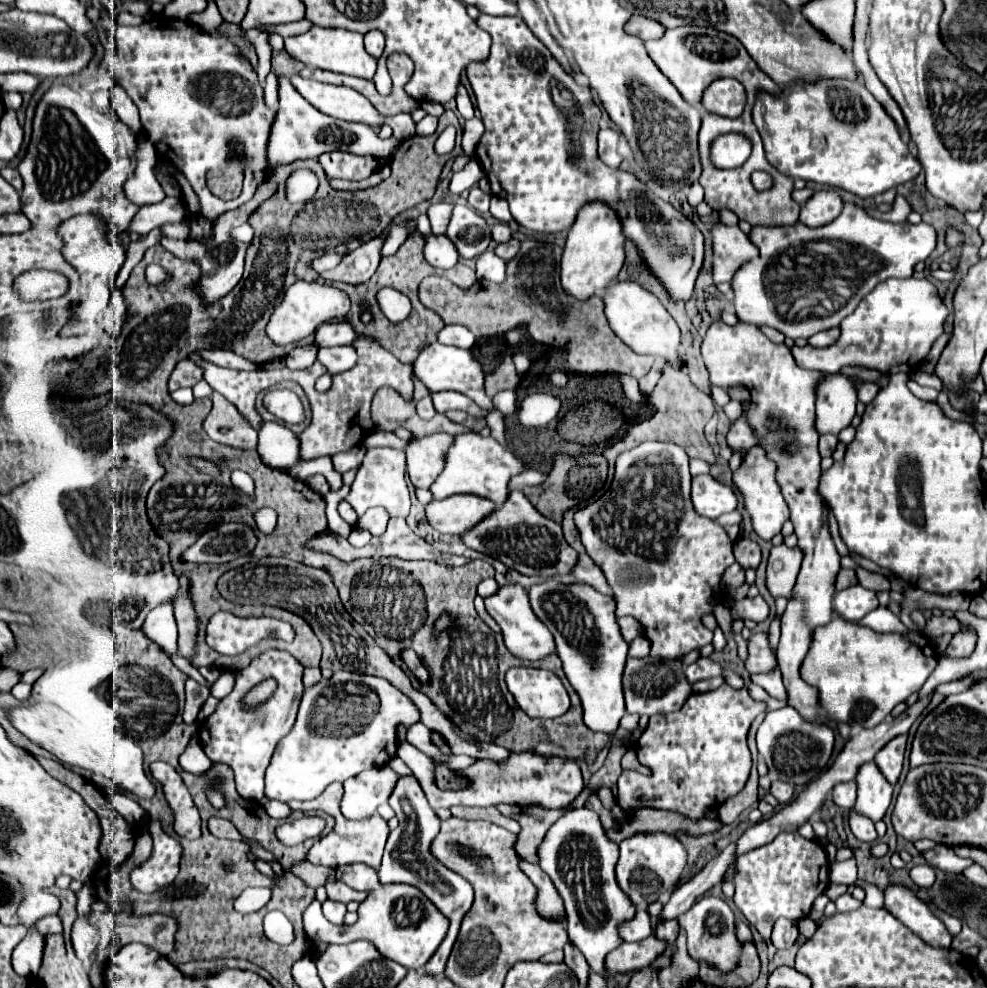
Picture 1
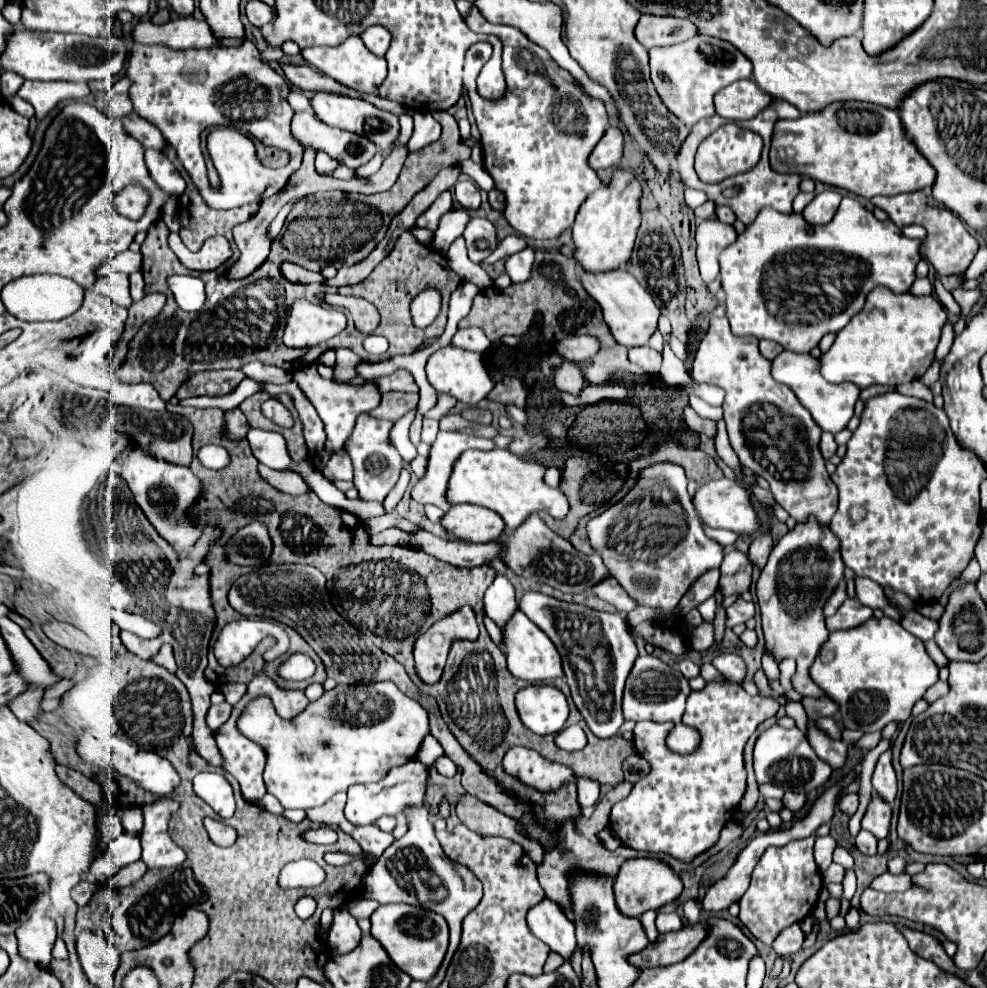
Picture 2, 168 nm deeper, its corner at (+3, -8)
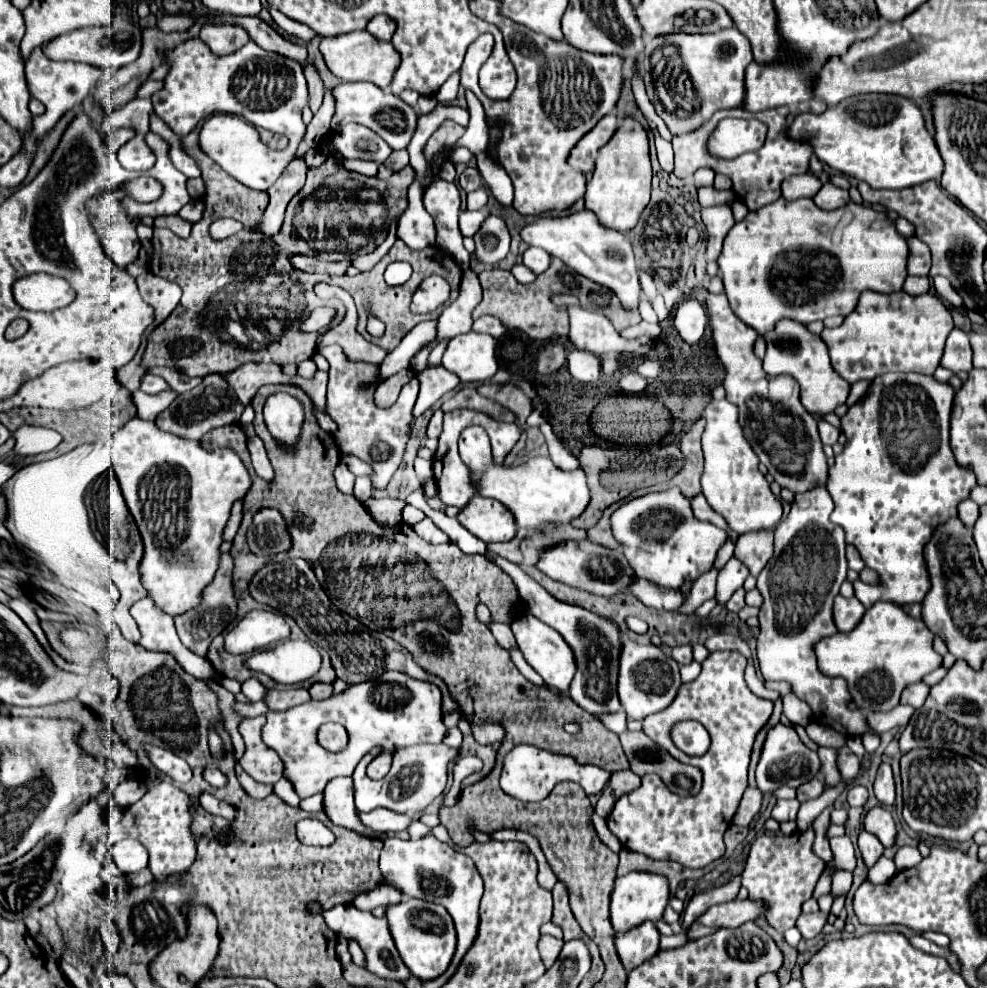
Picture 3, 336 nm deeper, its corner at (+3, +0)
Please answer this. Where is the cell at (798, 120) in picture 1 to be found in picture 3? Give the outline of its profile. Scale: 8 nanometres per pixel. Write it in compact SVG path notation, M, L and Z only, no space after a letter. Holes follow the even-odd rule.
M866 94L842 100L818 116L800 114L790 126L790 136L796 140L806 140L804 132L812 132L808 142L820 162L846 176L862 180L872 188L908 188L928 180L940 180L944 172L942 156L934 136L926 130L920 108L904 96Z

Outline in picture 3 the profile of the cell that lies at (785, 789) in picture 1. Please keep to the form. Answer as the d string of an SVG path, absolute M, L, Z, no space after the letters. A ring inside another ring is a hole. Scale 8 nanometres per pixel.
M814 778L814 780L810 780L810 782L806 782L806 784L802 784L802 786L798 788L798 800L800 800L800 802L814 800L814 798L818 798L822 792L824 792L824 782L818 780L818 778Z

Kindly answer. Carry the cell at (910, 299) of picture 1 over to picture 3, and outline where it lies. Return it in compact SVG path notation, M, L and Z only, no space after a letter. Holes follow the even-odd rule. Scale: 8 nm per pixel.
M862 292L856 310L844 324L838 328L824 328L820 336L828 346L832 368L854 384L858 380L874 380L874 376L888 370L934 374L952 328L952 314L938 296Z

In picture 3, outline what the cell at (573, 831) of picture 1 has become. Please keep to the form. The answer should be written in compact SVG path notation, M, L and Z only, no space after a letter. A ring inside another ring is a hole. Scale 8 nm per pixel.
M654 922L640 924L638 928L624 932L622 936L616 934L616 948L624 968L630 972L638 964L652 958L658 952L658 940L660 932L656 930Z

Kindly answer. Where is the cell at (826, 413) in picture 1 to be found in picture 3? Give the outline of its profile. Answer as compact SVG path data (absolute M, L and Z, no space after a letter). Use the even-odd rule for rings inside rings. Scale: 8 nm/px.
M784 318L774 326L774 330L766 332L762 338L766 340L764 372L768 376L780 376L780 374L792 376L800 384L802 406L810 414L824 416L828 412L834 412L836 406L846 402L848 392L850 392L850 384L838 372L834 372L834 368L830 366L828 350L826 350L826 344L822 342L820 336L812 334L798 320Z

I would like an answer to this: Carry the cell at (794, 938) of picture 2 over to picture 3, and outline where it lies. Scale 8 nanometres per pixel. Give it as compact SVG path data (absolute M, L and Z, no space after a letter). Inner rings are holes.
M814 912L814 914L800 914L796 926L798 926L798 930L802 932L804 938L814 938L822 932L826 922L828 922L828 914Z

